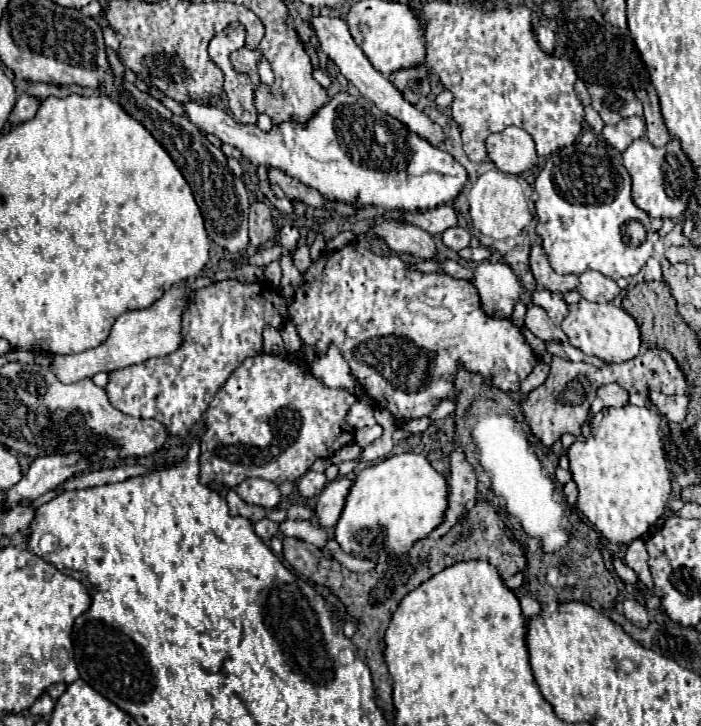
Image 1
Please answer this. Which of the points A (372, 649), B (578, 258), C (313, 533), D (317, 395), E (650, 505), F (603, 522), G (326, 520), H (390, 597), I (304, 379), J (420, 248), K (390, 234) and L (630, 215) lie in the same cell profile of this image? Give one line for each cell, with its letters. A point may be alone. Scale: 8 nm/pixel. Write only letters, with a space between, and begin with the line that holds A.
A H
B L
C
D I
E F
G
J K

